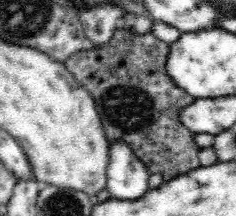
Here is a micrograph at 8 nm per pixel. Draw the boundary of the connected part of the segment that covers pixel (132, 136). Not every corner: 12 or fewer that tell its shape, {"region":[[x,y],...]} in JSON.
{"region":[[125,26],[75,52],[109,144],[163,182],[201,166],[169,44]]}

